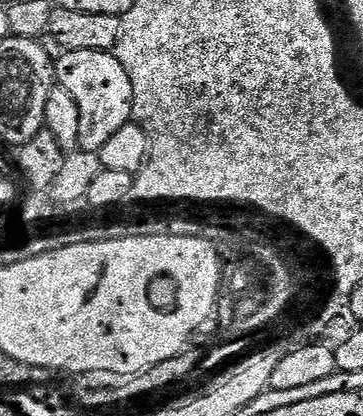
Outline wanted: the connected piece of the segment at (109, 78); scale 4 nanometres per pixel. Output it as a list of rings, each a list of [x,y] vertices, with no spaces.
[[[71,50],[60,55],[55,60],[55,80],[75,98],[75,106],[79,106],[80,151],[100,153],[111,134],[123,130],[123,126],[133,120],[131,78],[127,78],[127,70],[123,70],[113,52]]]

